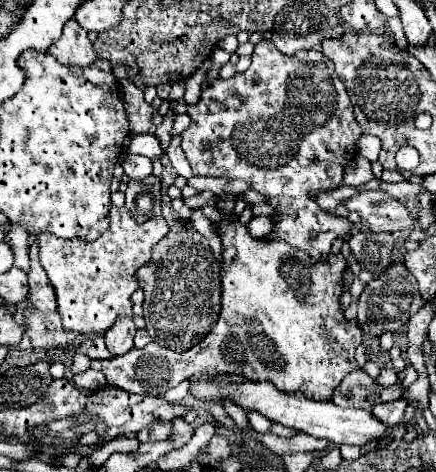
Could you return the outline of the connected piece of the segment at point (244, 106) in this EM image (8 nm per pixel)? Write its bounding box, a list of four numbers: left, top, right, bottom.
[182,39,362,261]

